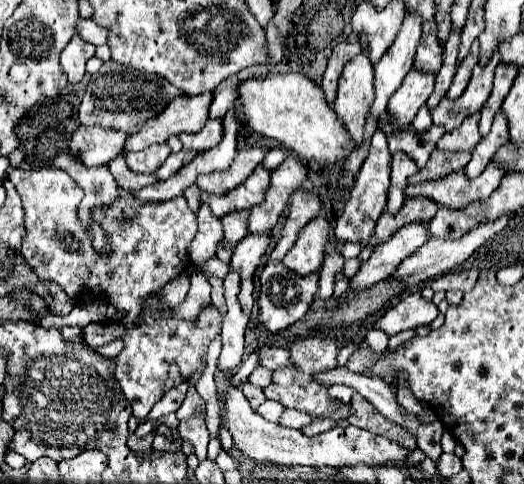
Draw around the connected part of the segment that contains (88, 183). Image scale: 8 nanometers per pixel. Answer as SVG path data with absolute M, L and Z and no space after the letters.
M65 149L63 153L59 153L59 157L55 159L55 167L65 169L71 179L75 179L79 183L79 187L85 191L83 201L79 203L79 219L83 225L87 225L91 221L91 207L97 205L107 205L111 201L117 199L117 183L113 179L113 175L107 171L107 167L83 167L75 155Z

